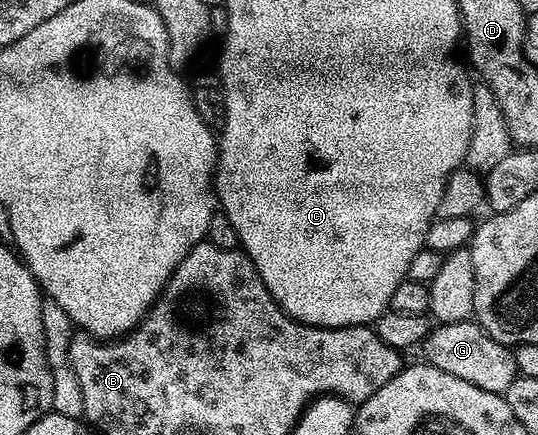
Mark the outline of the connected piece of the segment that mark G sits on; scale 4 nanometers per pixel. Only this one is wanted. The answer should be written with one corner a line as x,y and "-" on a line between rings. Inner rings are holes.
475,320
433,325
424,337
423,350
423,361
427,365
442,372
450,372
450,376
458,376
458,380
466,380
466,384
474,384
474,388
482,388
486,392
503,394
518,377
513,347
503,346
501,342
494,340
494,336
484,331

